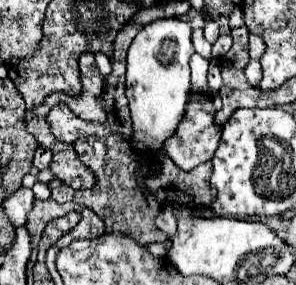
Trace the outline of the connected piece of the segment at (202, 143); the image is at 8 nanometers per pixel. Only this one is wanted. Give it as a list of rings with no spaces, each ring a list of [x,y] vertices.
[[[192,92],[188,98],[188,108],[184,112],[184,118],[180,122],[180,128],[176,130],[174,136],[170,136],[164,142],[164,152],[168,154],[168,158],[182,170],[192,170],[202,162],[208,162],[216,148],[218,148],[218,140],[220,140],[220,132],[222,126],[214,122],[214,106],[212,106],[212,98],[208,94],[200,94],[200,92]]]

